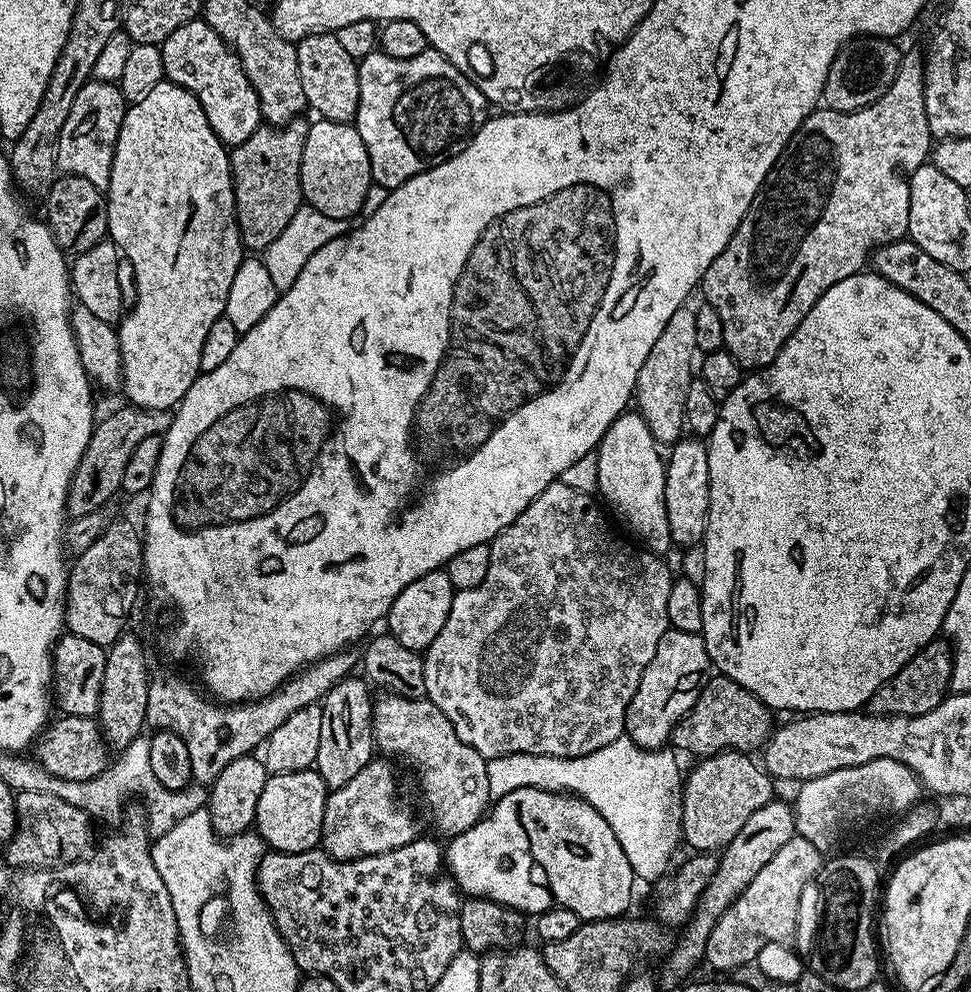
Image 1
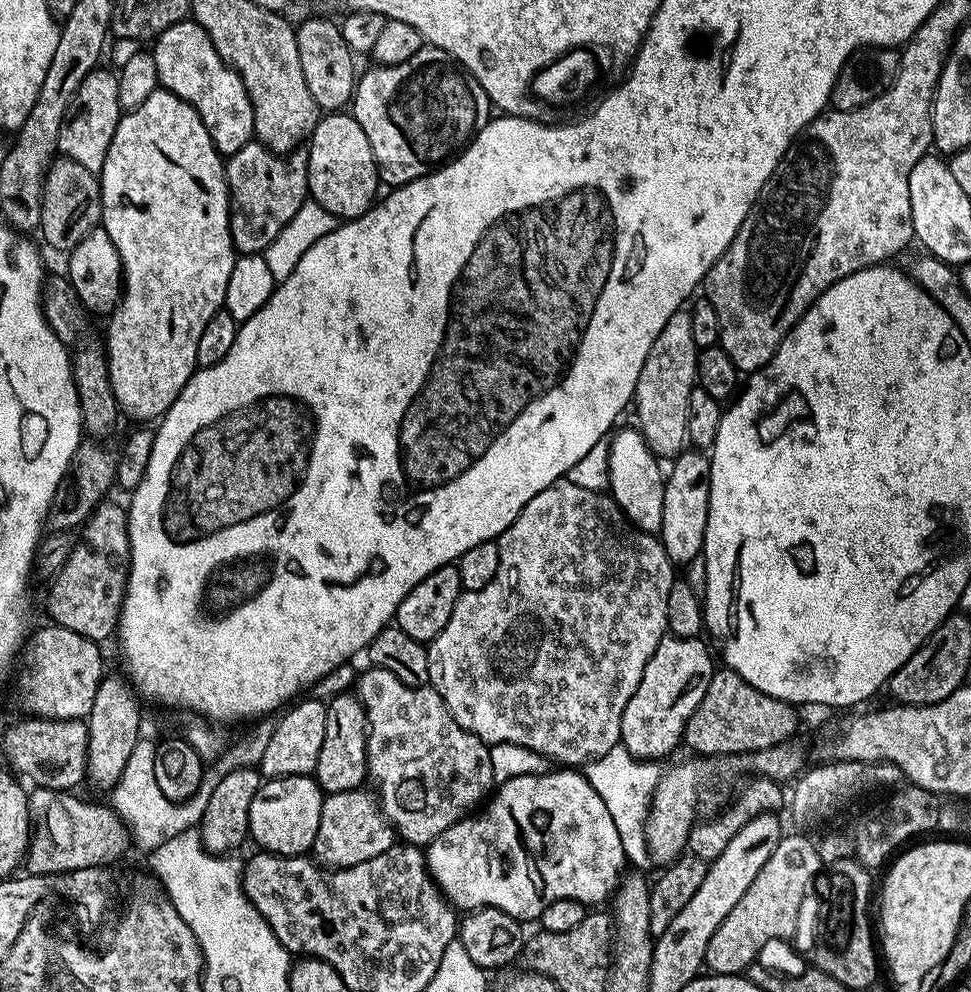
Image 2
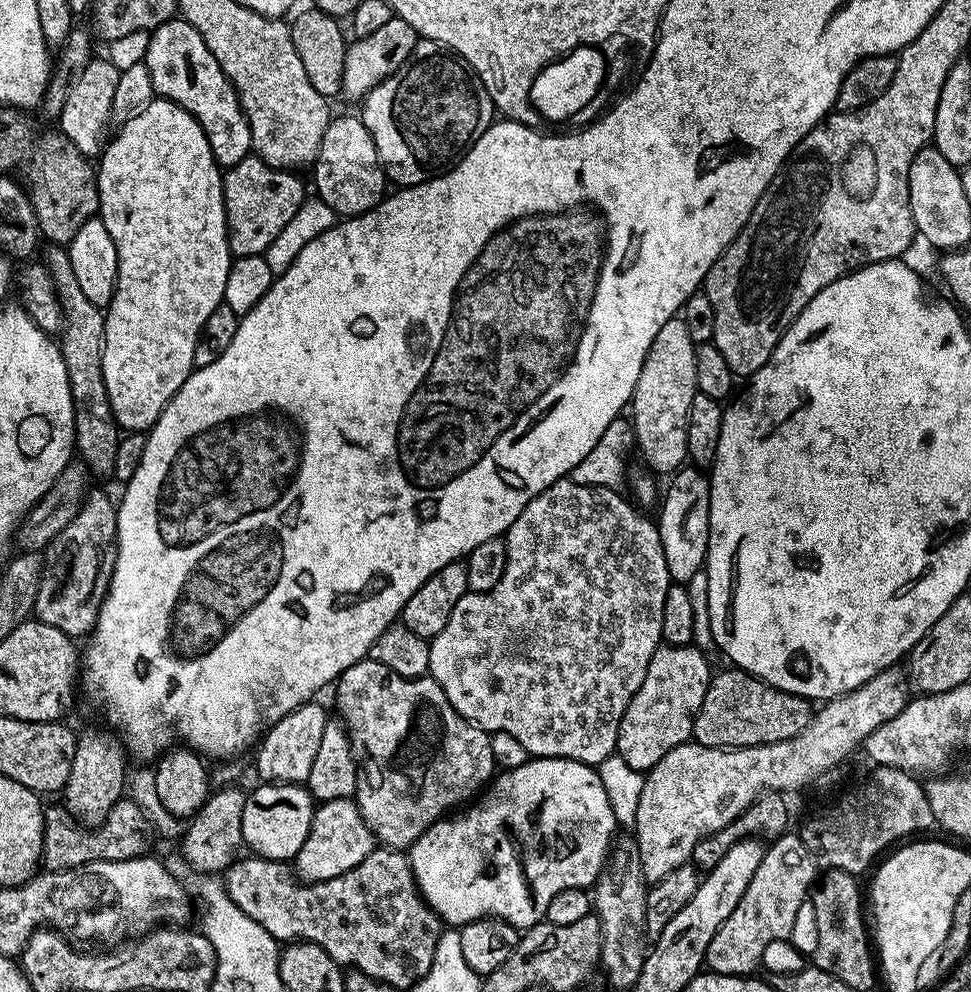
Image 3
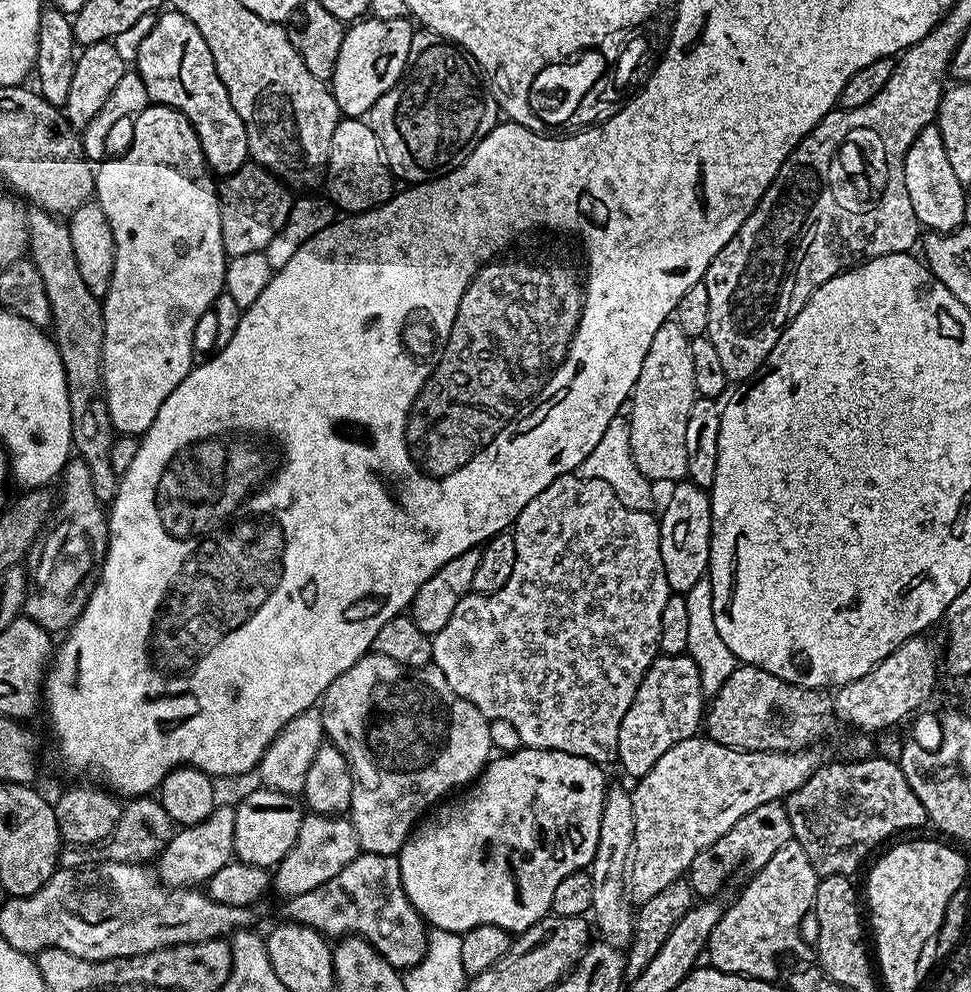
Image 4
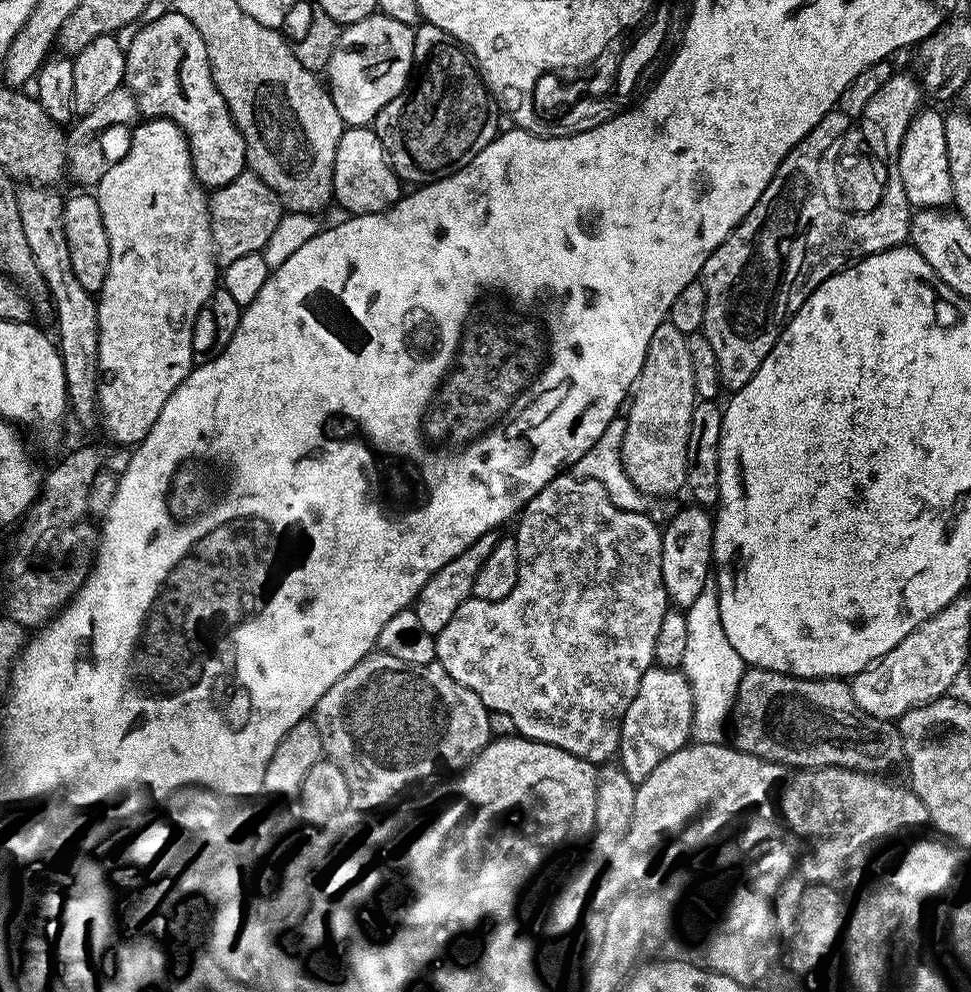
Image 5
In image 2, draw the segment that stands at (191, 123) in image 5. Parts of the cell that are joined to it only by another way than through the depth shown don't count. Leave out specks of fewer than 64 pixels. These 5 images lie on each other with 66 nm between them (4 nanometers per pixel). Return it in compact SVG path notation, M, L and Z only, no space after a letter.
M185 18L174 26L170 26L160 36L156 37L150 51L154 58L154 66L158 70L159 87L165 92L172 92L182 98L202 118L214 146L220 151L221 157L233 156L242 146L246 146L254 136L254 110L250 98L246 94L246 86L236 69L225 64L222 57L216 53L206 30L198 26L195 20Z

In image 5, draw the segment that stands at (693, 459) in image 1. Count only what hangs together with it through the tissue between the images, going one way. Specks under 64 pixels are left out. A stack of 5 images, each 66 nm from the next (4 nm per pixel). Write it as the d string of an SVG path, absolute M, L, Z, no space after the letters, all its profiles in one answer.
M703 507L684 508L663 529L664 545L662 546L662 582L666 586L669 601L677 609L686 610L702 594L702 586L710 578L712 559L712 529L714 520L708 516Z

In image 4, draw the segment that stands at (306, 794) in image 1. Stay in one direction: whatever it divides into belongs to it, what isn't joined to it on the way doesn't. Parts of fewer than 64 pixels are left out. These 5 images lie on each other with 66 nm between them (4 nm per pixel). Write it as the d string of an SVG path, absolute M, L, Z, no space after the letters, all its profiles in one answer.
M263 786L257 789L257 792L242 797L240 804L235 805L232 850L239 863L253 864L256 868L272 870L292 850L298 838L298 826L302 826L306 812L301 801L295 796L275 792Z

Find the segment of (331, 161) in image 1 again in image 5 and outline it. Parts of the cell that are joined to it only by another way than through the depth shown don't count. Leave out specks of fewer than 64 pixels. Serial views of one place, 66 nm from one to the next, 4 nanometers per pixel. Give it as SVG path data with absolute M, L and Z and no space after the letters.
M368 126L345 127L338 146L334 178L332 179L335 203L349 208L347 211L352 214L385 212L401 199L400 187L402 187L402 181L393 170L392 163L388 160L388 154L385 152L382 142L376 137L375 131Z

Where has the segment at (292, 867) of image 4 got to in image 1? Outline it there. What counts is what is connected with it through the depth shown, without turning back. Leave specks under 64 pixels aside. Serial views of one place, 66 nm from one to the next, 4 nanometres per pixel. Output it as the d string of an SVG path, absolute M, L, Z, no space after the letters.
M374 758L358 775L350 778L346 786L331 789L326 802L326 814L322 816L322 834L320 844L323 851L336 860L356 860L360 856L386 854L390 850L398 850L398 846L406 846L410 841L417 839L416 824L406 809L400 808L396 801L396 772L384 758Z

